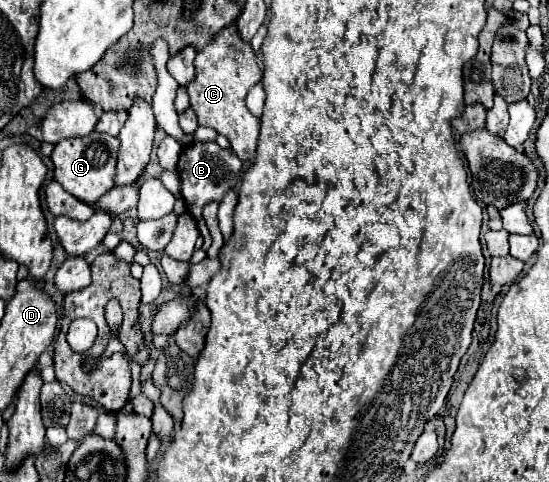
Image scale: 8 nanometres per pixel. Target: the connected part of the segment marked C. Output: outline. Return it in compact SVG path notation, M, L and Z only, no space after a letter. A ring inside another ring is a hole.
M229 25L219 31L217 37L203 51L197 53L195 67L197 77L189 83L187 91L191 99L191 109L195 111L199 125L211 127L219 135L225 135L229 139L231 151L241 161L253 161L259 137L259 119L247 109L245 97L247 91L261 79L261 69L255 63L255 53L251 51L251 45L241 41L235 25Z

